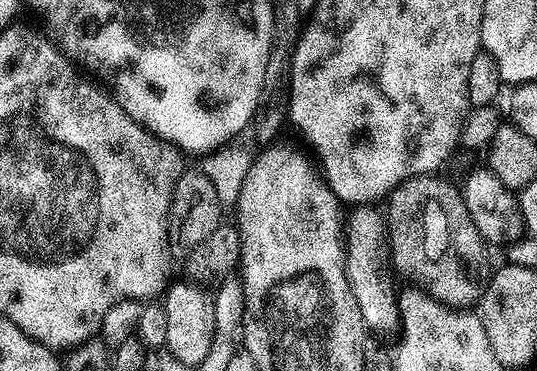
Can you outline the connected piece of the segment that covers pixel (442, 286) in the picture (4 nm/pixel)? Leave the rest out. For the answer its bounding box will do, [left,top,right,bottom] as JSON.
[386,174,488,309]

